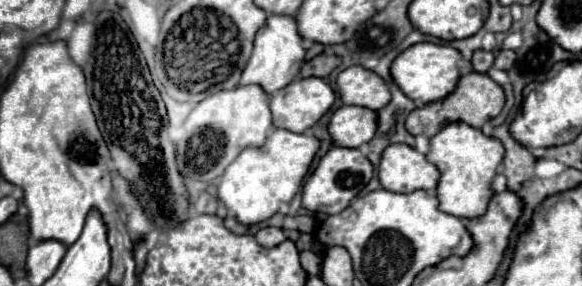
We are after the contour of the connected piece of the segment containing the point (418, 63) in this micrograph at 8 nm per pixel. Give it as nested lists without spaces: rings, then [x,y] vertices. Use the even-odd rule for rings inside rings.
[[[416,43],[394,59],[394,63],[390,67],[390,75],[396,81],[396,85],[402,89],[402,93],[406,97],[410,97],[412,101],[432,103],[432,101],[444,99],[446,95],[450,95],[450,91],[454,91],[454,87],[460,79],[460,69],[458,69],[460,57],[462,55],[456,49],[452,49],[450,45]]]

